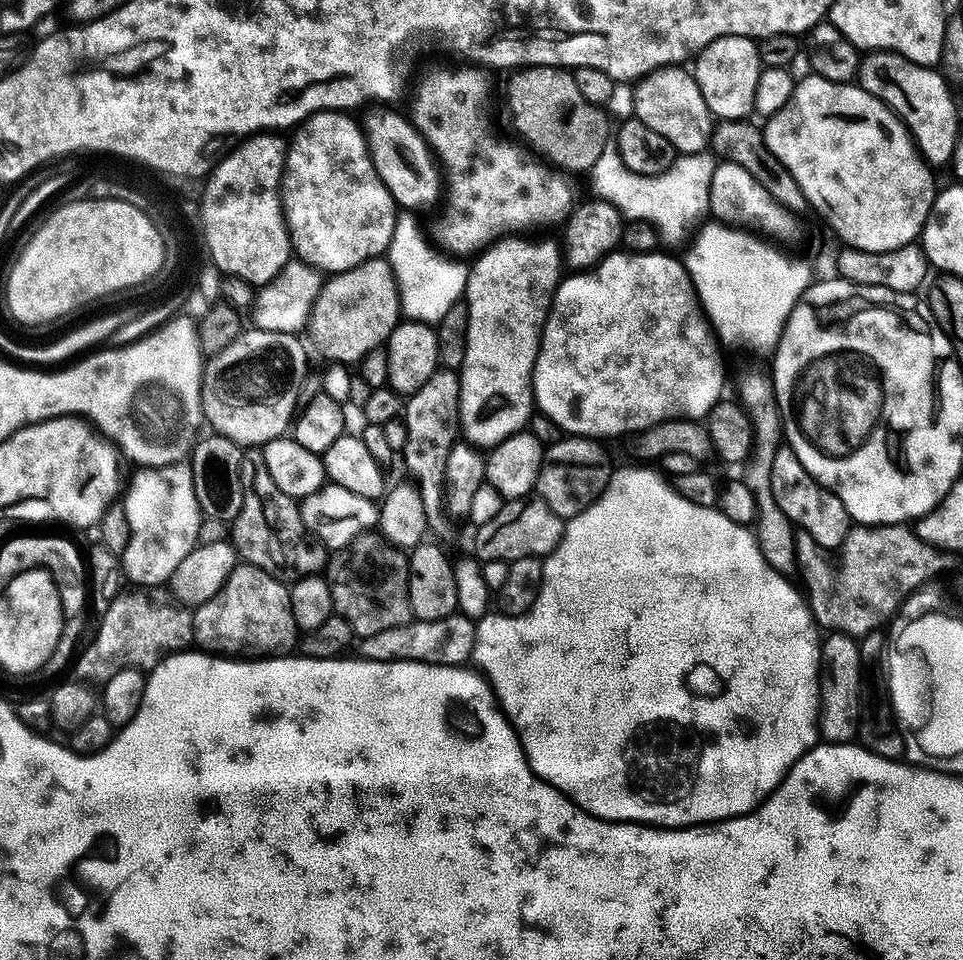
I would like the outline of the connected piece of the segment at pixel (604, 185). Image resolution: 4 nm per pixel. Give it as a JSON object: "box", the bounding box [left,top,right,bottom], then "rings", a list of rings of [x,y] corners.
{"box":[590,146,717,245],"rings":[[[609,146],[602,150],[602,158],[594,162],[590,177],[592,176],[592,188],[596,191],[593,193],[599,199],[614,205],[625,221],[641,220],[652,224],[665,245],[683,245],[709,215],[710,178],[714,178],[717,163],[717,157],[711,151],[705,150],[677,155],[676,161],[662,174],[634,174],[634,170],[630,170],[630,166],[622,162],[618,150]]]}

